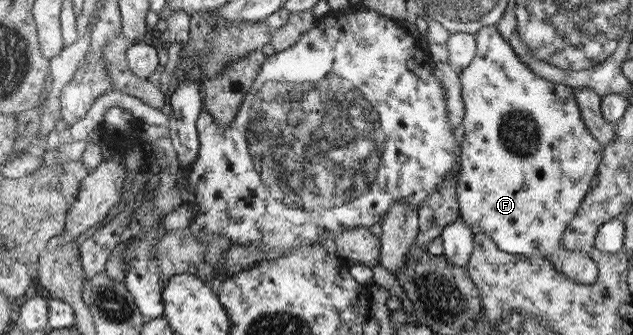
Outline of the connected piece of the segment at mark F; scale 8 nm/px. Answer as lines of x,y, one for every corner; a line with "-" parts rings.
487,26
479,29
476,35
476,55
468,64
459,71
459,81
462,82
462,97
463,97
463,124
461,130
463,131
462,148
460,150
460,184
457,191
458,204
460,207
460,216
462,220
469,224
477,224
481,228
481,234
489,236
494,239
494,242
508,253
523,255
525,257
531,255
545,255
551,259
551,263
555,269
563,273
566,278
578,282
578,284
595,283
598,278
598,266
584,253
568,253
563,248
563,233
566,232
567,226
574,221
574,217
582,207
582,202
585,200
589,188
591,188
591,180
597,174
597,168
601,168
601,160
605,157
605,148
598,139
591,134
590,129
583,121
582,111
579,110
579,104
575,100
573,88
563,83
554,84
540,76
537,76
529,69
520,59
517,54
513,52
509,43
499,35
496,26

